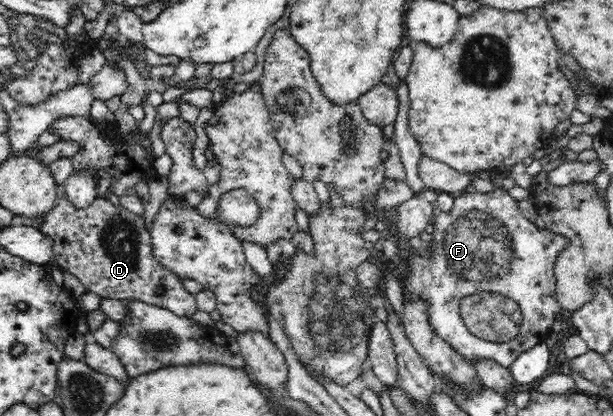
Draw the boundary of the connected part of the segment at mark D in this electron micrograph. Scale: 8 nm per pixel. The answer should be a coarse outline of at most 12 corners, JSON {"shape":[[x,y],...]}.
{"shape":[[67,196],[40,217],[53,266],[107,299],[191,318],[143,216]]}

